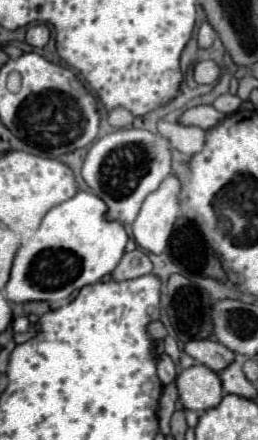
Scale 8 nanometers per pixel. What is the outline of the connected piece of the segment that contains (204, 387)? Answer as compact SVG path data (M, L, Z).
M199 363L179 373L177 389L183 407L199 413L217 407L219 401L223 399L221 377L209 367Z

